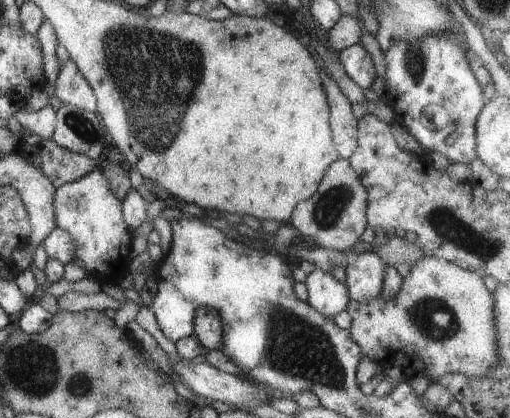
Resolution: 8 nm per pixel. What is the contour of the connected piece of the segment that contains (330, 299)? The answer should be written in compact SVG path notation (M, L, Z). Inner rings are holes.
M317 268L307 275L305 284L308 291L307 303L325 317L334 317L346 310L348 289L331 273Z

